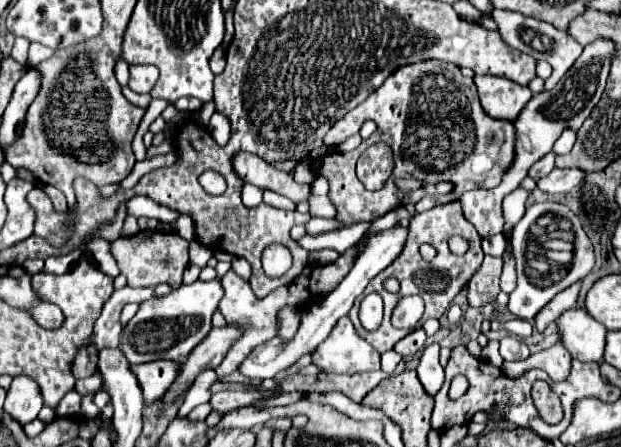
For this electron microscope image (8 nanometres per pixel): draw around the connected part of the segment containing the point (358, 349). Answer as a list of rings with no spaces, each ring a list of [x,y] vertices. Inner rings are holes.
[[[348,317],[340,319],[328,339],[312,355],[314,365],[328,373],[360,373],[380,369],[380,353],[364,341]]]

